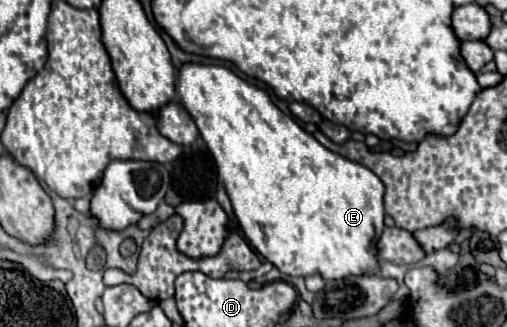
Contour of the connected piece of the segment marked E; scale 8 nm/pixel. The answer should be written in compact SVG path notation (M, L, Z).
M183 63L177 71L175 95L183 109L193 117L211 151L219 181L225 185L239 225L257 253L271 261L281 273L293 277L321 273L323 279L341 279L379 271L373 241L377 241L385 227L385 187L371 169L323 147L311 133L301 129L293 117L285 115L271 101L267 91L247 83L229 67Z

